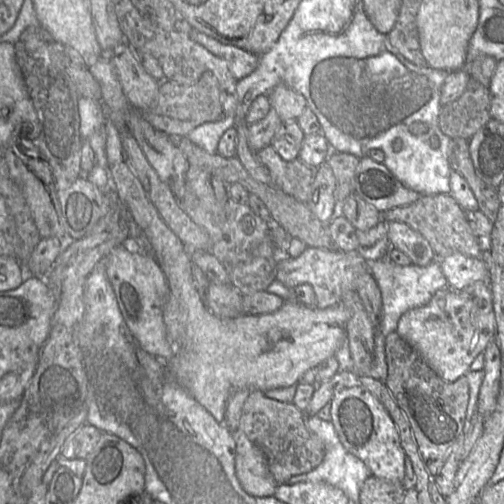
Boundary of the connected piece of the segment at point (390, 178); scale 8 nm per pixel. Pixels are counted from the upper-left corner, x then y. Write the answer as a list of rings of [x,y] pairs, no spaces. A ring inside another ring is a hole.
[[[369,156],[359,159],[354,176],[354,192],[381,214],[409,205],[421,196],[406,188],[386,166]]]

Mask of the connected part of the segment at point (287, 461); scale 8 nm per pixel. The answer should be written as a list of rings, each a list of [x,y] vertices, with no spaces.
[[[253,389],[249,392],[240,417],[239,428],[247,438],[259,447],[266,456],[270,472],[278,485],[288,484],[291,477],[305,474],[319,466],[325,456],[322,440],[307,427],[307,417],[292,402],[284,403],[270,399],[263,391]]]

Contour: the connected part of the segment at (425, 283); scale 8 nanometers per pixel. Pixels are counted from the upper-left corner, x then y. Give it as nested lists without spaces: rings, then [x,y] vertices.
[[[390,259],[366,260],[366,265],[374,277],[382,297],[382,321],[374,337],[374,358],[369,377],[386,383],[388,376],[385,358],[386,336],[397,331],[399,319],[405,312],[428,304],[433,295],[438,290],[447,287],[448,284],[437,259],[423,267],[412,263],[408,266],[399,266]]]

